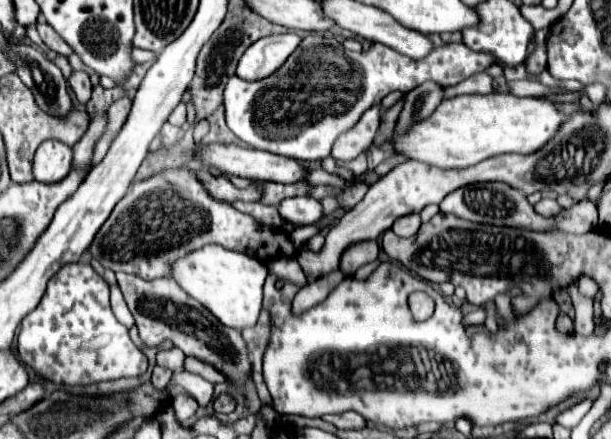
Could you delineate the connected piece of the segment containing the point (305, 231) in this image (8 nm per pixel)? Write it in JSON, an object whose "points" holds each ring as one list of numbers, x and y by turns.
{"points":[[312,223,312,225,302,225,302,227,298,227,296,231,292,231,291,233,291,241,292,243,296,243,296,247,300,245,300,243,304,243,306,239,310,239,312,235,316,235,316,233,320,233,320,229,316,227,316,223]]}

